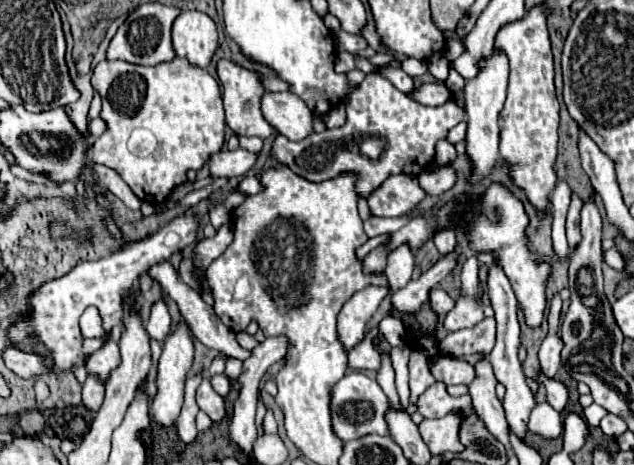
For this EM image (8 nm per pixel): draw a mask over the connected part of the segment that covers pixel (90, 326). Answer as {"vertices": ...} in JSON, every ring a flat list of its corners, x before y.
{"vertices":[[90,307,90,309,86,309,82,313,82,317,80,317,80,331,82,331,82,337,86,337,86,339,94,339,94,337,108,339,110,337,110,333,106,333,102,329,102,317,100,317,98,309,94,309,94,307]]}

